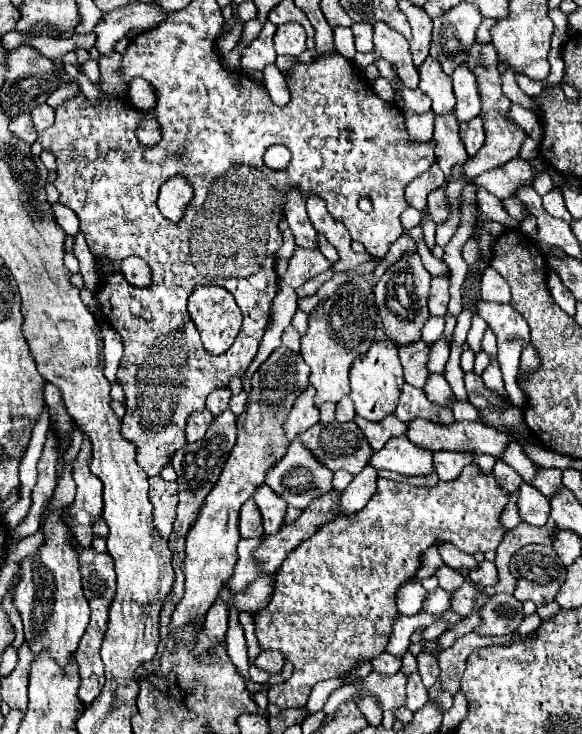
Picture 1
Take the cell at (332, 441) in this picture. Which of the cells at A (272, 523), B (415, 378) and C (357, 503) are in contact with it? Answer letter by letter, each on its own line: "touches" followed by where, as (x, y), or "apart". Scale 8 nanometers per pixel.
A: apart
B: apart
C: touches (361, 469)

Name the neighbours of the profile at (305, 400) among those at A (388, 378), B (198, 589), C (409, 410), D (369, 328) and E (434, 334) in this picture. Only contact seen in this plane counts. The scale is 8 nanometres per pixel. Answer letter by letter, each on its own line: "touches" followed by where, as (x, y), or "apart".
A: apart
B: touches (289, 411)
C: apart
D: touches (314, 395)
E: apart

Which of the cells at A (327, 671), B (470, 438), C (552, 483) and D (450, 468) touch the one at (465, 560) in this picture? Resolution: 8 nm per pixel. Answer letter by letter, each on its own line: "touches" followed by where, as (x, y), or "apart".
A: touches (456, 547)
B: apart
C: apart
D: apart

